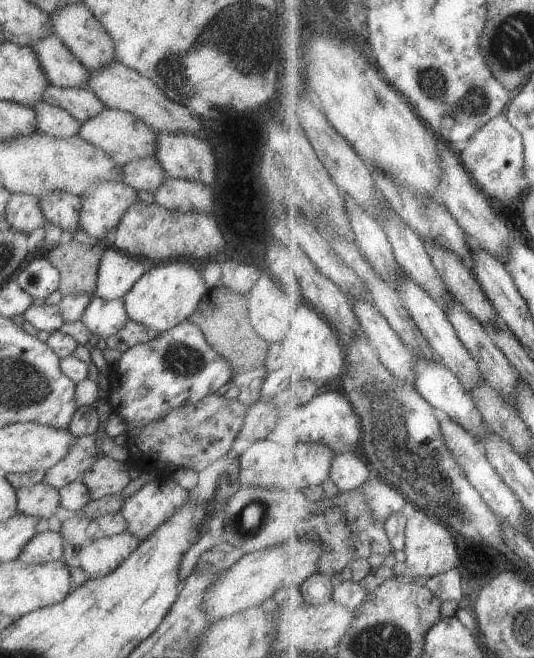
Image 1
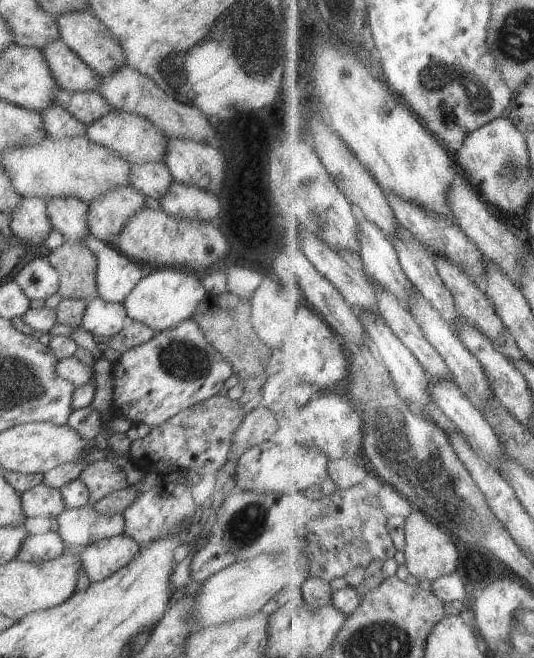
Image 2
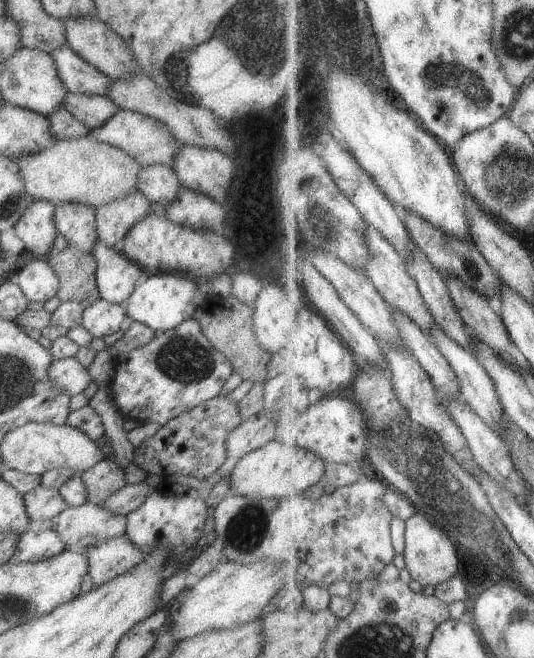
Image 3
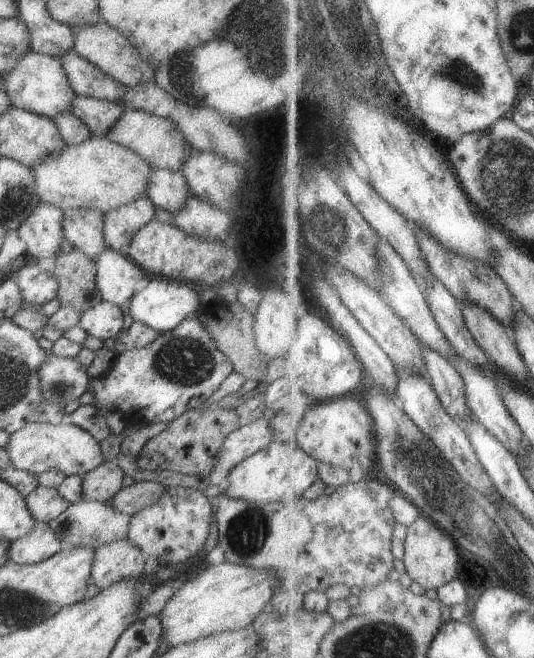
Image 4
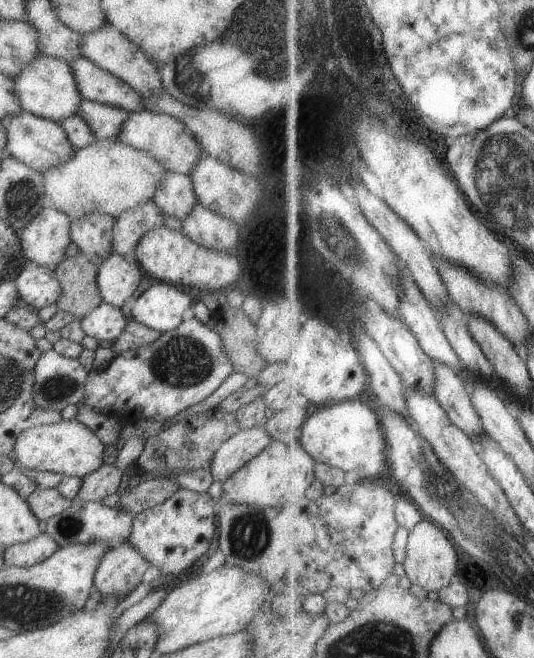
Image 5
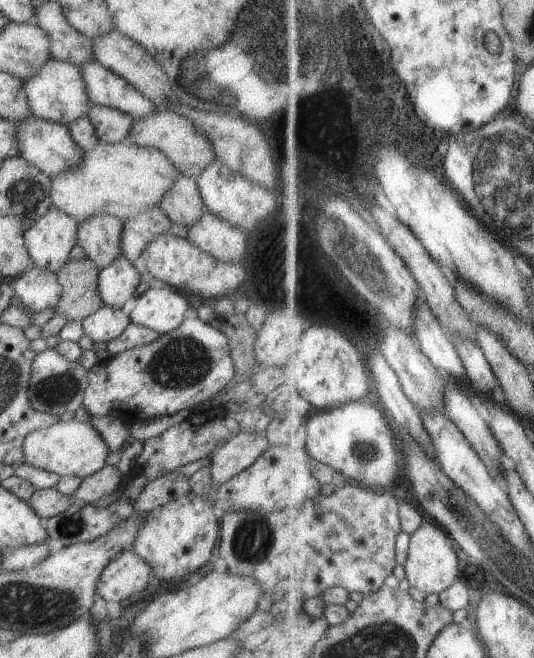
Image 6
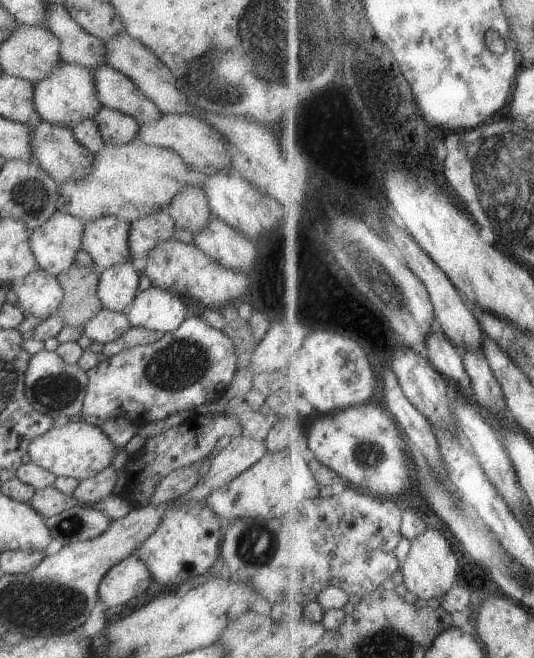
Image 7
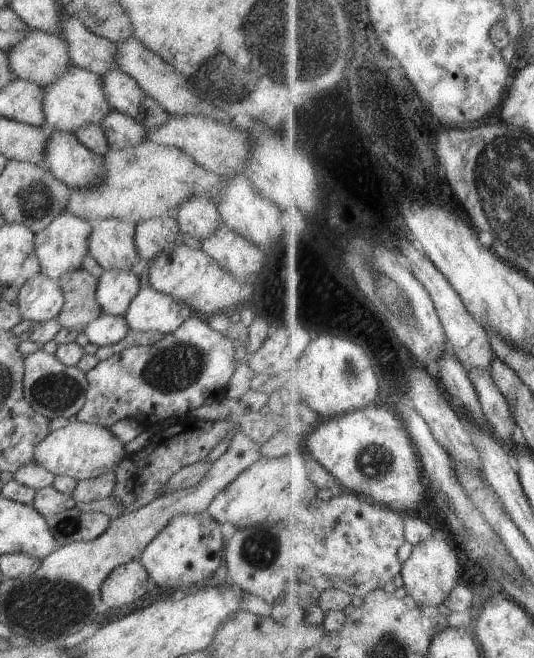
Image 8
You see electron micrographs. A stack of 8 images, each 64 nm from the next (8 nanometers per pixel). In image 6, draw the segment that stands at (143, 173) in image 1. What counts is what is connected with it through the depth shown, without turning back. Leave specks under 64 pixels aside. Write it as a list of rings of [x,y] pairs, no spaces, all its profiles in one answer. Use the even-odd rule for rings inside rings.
[[[177,176],[161,196],[158,207],[171,223],[191,226],[204,210],[195,178]]]

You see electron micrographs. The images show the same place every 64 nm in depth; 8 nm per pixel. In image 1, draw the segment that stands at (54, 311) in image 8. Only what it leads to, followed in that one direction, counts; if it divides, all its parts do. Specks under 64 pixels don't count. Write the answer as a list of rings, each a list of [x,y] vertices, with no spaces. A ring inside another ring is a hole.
[[[39,258],[21,268],[15,281],[32,299],[45,300],[53,290],[58,290],[60,274],[47,259]]]

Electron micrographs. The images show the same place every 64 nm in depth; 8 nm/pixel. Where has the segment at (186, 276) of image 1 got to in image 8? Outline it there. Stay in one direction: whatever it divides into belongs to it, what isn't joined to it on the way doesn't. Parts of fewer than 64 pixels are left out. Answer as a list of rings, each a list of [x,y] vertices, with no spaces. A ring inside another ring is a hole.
[[[154,288],[139,289],[123,318],[129,331],[173,332],[185,319],[184,307],[171,296]]]

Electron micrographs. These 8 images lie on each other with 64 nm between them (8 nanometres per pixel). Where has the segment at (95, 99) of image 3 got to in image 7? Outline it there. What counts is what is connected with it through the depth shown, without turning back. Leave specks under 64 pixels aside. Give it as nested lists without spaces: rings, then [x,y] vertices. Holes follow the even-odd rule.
[[[101,107],[94,116],[102,141],[105,145],[124,145],[136,138],[138,122],[128,114]]]

